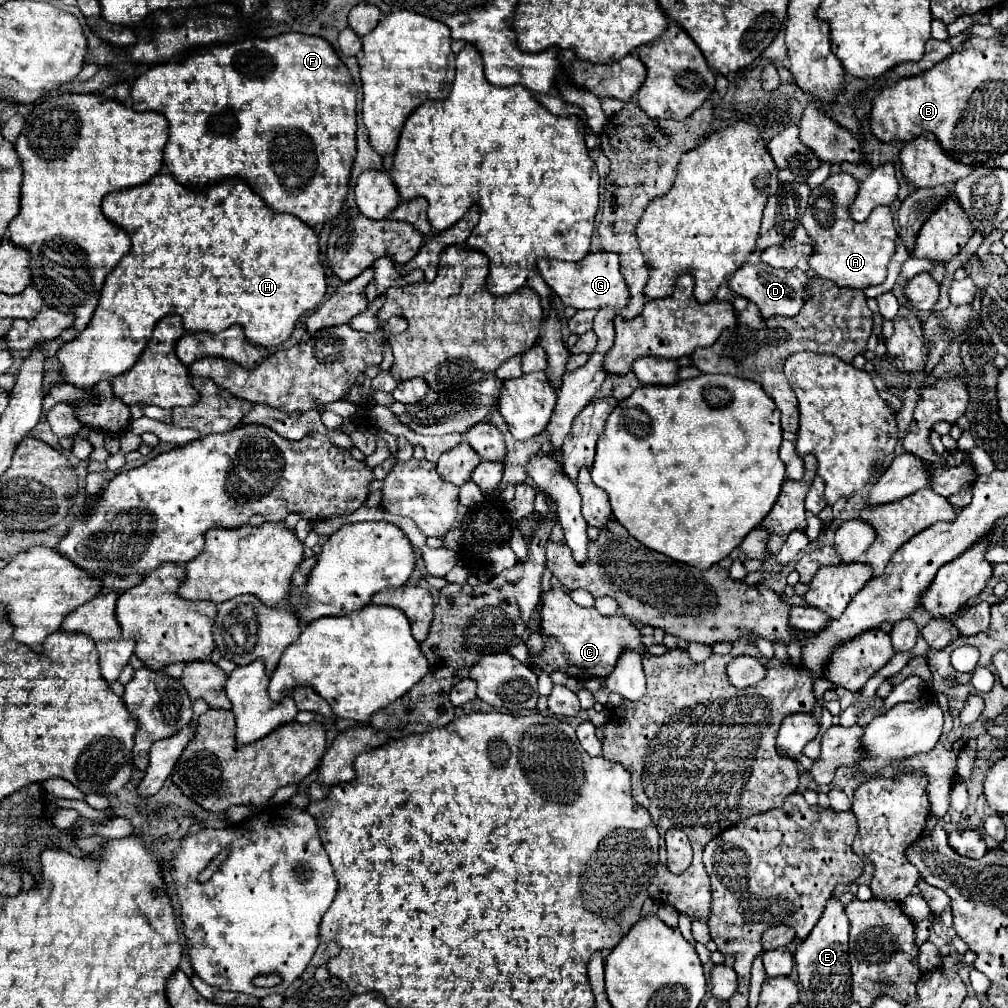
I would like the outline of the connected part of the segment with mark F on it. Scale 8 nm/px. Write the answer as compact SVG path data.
M286 32L286 34L274 36L274 38L266 38L266 40L248 38L248 40L242 40L242 42L228 44L228 48L222 48L222 46L212 48L212 52L206 52L206 54L198 56L196 60L190 60L190 62L170 60L170 62L156 64L146 74L142 74L130 90L132 108L136 112L146 112L146 110L160 112L160 114L166 116L166 120L170 124L170 138L168 138L168 144L164 148L164 166L174 176L174 180L182 186L206 188L206 186L214 186L214 184L220 184L220 182L230 180L230 178L240 178L274 212L292 214L312 228L318 226L318 224L324 224L328 220L334 220L342 212L342 206L344 206L344 200L346 200L346 194L348 194L352 164L354 164L354 158L356 158L356 86L352 82L348 68L336 56L334 48L324 38L306 36L306 34L298 34L298 32Z

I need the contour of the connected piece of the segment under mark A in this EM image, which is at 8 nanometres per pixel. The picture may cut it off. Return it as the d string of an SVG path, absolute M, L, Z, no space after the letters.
M840 172L828 176L822 186L812 190L802 226L816 244L816 252L808 258L808 264L816 276L826 278L840 288L864 290L884 282L886 268L896 246L896 228L888 206L876 208L864 224L856 224L848 212L848 204L854 200L856 188L858 182L850 174Z

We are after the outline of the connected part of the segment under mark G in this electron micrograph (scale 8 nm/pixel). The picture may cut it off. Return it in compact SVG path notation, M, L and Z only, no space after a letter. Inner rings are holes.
M596 252L588 254L582 262L560 262L560 260L546 260L540 258L536 262L536 268L544 282L552 288L552 292L562 300L564 306L572 306L576 310L588 310L588 308L624 308L630 302L630 294L624 282L624 276L620 274L620 262L618 256L612 252Z

